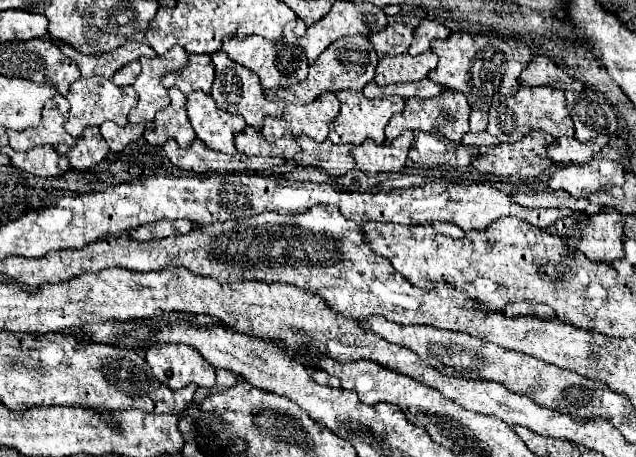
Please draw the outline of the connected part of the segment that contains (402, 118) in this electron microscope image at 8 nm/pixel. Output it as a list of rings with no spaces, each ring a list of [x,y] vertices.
[[[446,89],[441,95],[431,97],[431,99],[411,97],[405,103],[405,111],[395,115],[389,121],[389,125],[385,127],[385,135],[387,135],[389,141],[393,141],[403,129],[421,129],[421,131],[435,133],[435,135],[441,135],[441,137],[451,139],[451,141],[461,141],[461,137],[469,131],[469,125],[467,125],[469,111],[471,111],[471,107],[469,107],[465,95],[461,95],[461,92],[451,89]]]

